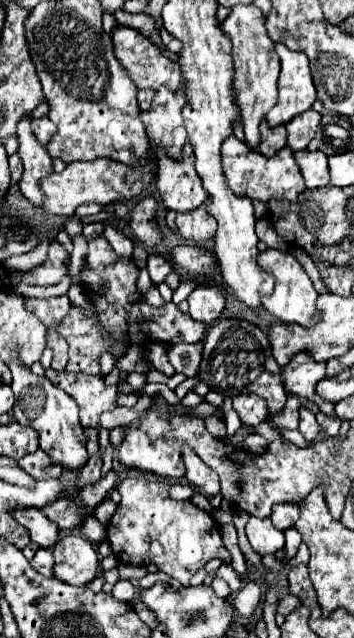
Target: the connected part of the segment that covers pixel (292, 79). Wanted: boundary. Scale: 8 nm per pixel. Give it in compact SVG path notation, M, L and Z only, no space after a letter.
M275 44L275 50L281 60L281 74L277 82L277 90L279 90L277 104L267 114L269 126L287 124L297 114L309 110L317 100L317 92L313 86L313 78L305 54L287 50L283 44Z

